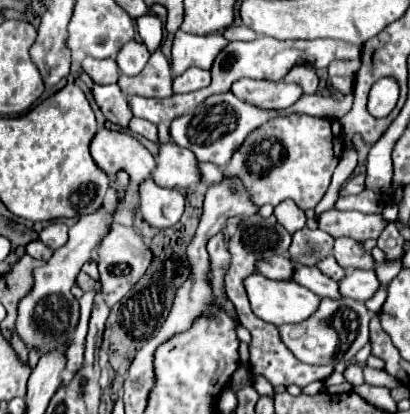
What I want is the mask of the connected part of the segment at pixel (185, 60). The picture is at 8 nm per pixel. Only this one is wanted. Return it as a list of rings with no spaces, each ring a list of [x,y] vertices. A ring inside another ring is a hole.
[[[184,31],[174,33],[172,45],[172,77],[182,75],[188,67],[210,69],[214,57],[224,49],[228,41],[222,35],[190,35]]]

